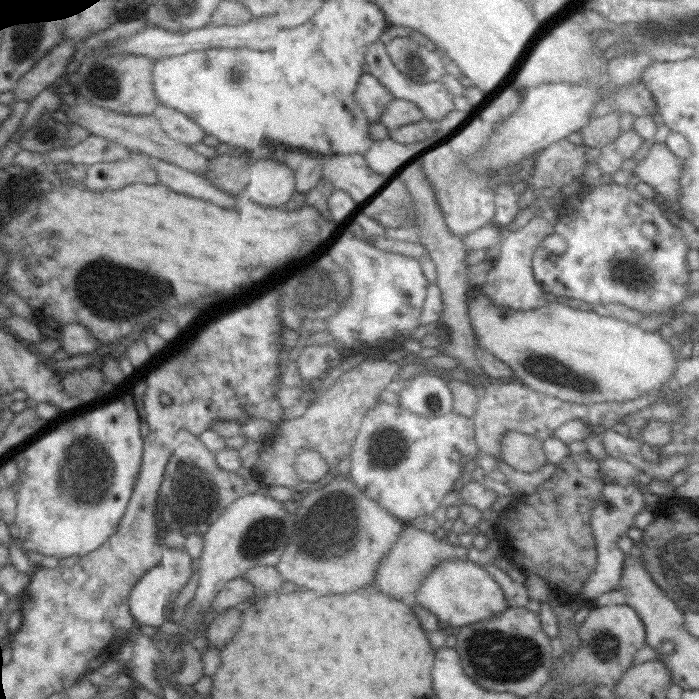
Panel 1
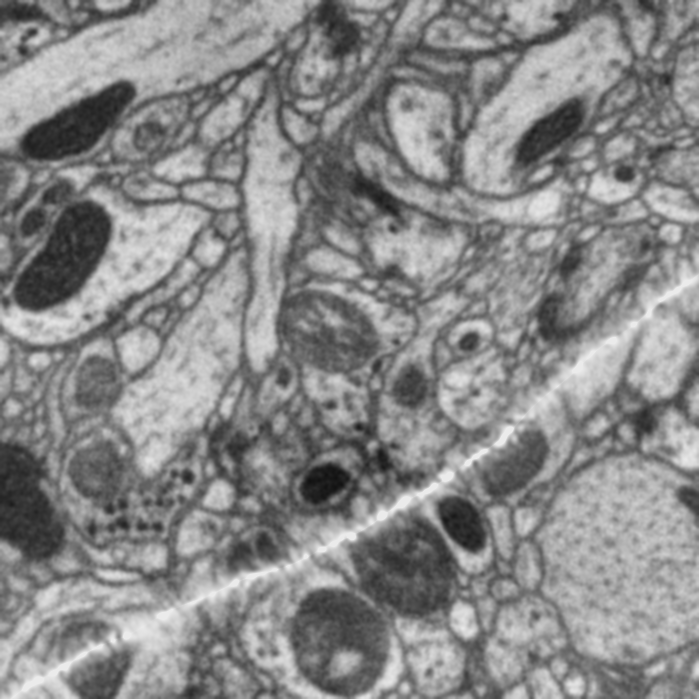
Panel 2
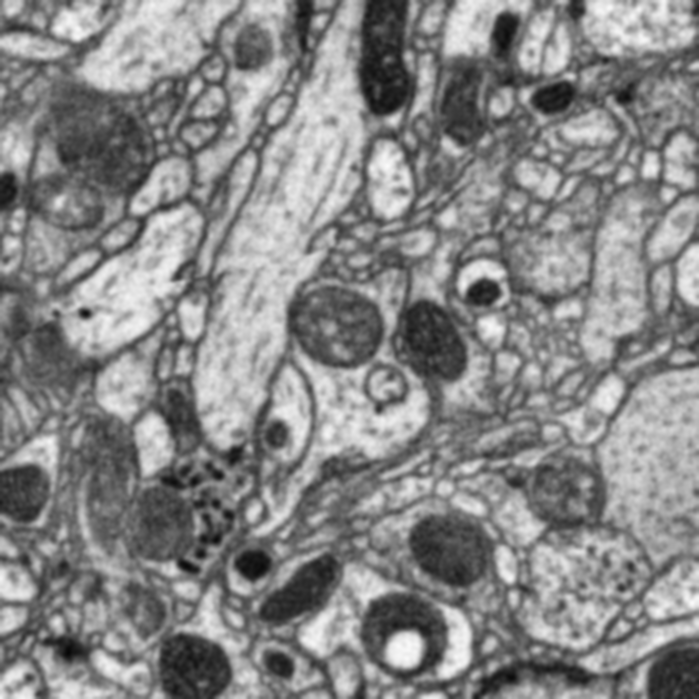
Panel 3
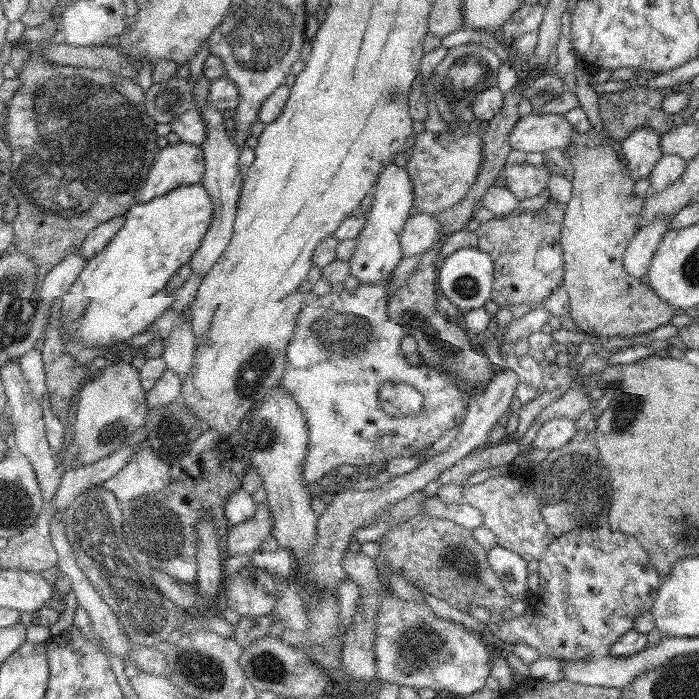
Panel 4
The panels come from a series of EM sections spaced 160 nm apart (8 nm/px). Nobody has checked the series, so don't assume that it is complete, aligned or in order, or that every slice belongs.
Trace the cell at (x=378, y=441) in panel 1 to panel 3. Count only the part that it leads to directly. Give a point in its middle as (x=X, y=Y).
(x=490, y=328)

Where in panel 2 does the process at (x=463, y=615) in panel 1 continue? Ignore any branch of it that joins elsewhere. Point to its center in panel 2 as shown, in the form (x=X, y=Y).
(x=664, y=358)

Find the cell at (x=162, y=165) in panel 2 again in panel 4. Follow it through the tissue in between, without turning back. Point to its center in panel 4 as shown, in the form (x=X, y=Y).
(x=177, y=164)

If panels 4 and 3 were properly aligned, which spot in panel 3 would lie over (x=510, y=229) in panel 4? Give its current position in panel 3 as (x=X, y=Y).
(x=533, y=232)

